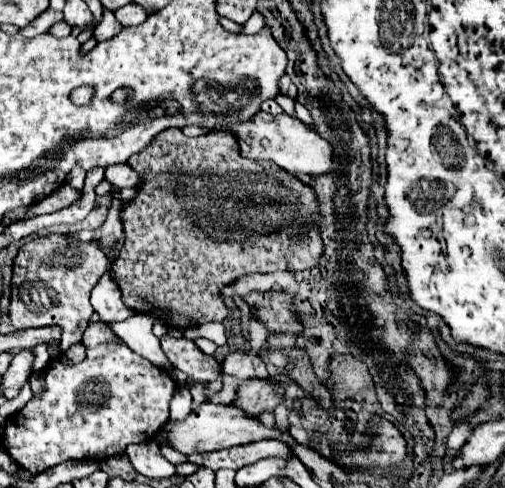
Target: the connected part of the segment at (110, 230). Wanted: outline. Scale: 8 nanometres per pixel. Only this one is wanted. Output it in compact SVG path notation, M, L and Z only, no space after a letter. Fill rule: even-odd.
M113 198L113 206L111 206L111 210L109 210L107 222L105 222L99 230L95 230L95 232L81 230L81 232L73 234L73 238L75 238L75 240L81 240L81 242L97 240L97 242L109 244L109 246L115 244L115 242L119 240L119 236L121 236L121 230L123 230L121 222L119 222L119 208L121 208L121 198Z

